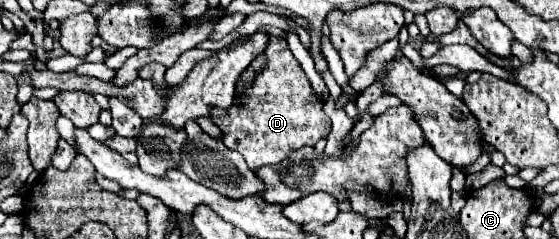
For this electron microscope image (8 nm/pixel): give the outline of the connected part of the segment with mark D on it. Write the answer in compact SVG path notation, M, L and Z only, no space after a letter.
M270 36L264 56L266 66L256 74L252 84L244 88L242 100L234 100L228 110L210 108L210 118L220 128L226 148L240 152L248 168L254 172L266 164L278 164L286 160L292 150L316 146L316 142L326 138L330 132L330 118L322 110L322 100L312 90L286 40Z

